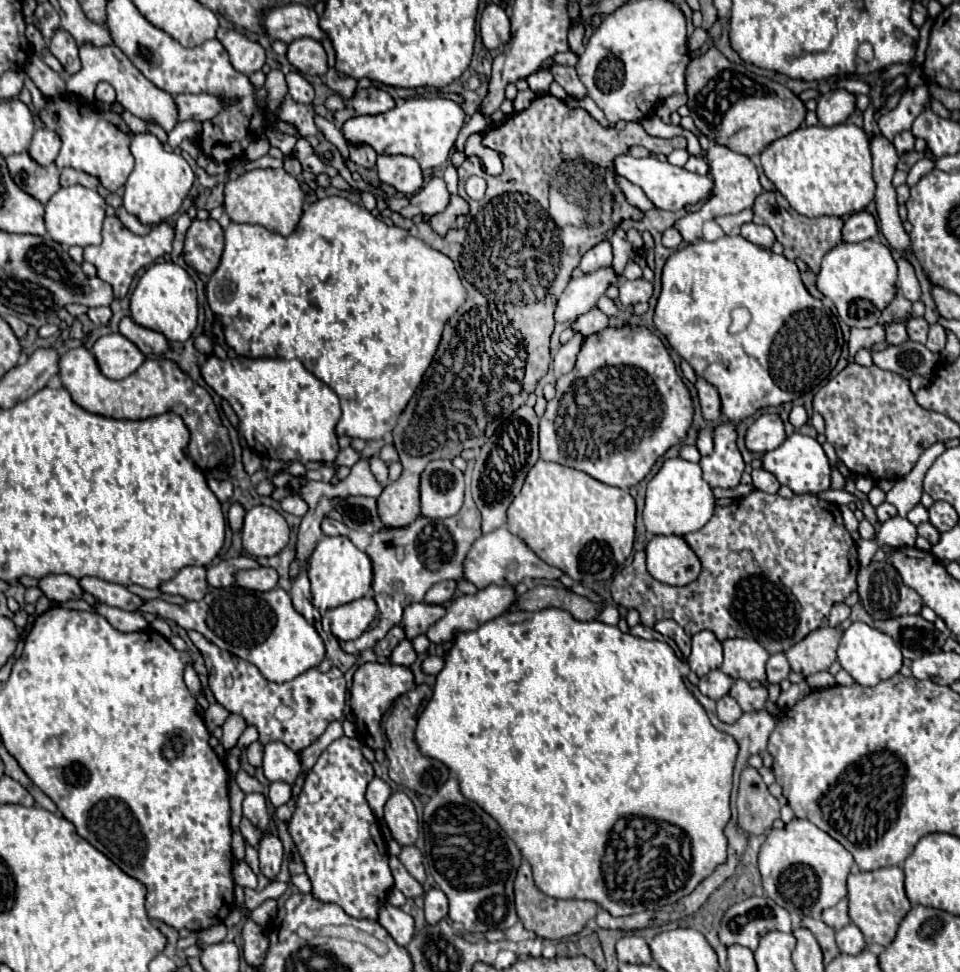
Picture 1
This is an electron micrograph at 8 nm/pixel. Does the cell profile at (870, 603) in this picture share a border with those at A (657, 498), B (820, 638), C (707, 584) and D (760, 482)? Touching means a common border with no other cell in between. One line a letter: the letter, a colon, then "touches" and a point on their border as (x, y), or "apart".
A: apart
B: apart
C: touches (856, 578)
D: apart

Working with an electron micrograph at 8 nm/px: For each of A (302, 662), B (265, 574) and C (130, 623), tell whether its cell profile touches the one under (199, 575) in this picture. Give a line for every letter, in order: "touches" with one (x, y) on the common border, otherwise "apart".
A: touches (201, 598)
B: apart
C: apart

